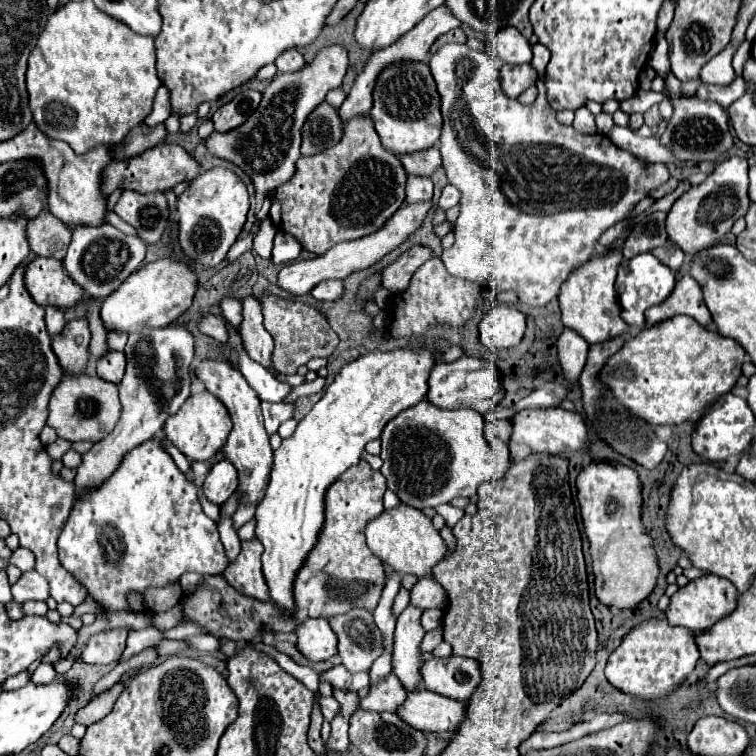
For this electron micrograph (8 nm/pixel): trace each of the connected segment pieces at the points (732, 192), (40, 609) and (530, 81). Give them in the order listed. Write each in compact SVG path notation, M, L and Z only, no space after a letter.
M729 157L721 161L707 179L691 189L687 189L671 207L667 215L669 241L675 243L683 253L697 253L715 245L723 235L727 235L735 219L745 217L749 209L749 177L747 161L743 157Z
M25 601L21 605L21 611L23 611L23 615L45 615L49 611L49 607L43 601Z
M503 65L501 89L509 99L517 99L527 87L535 85L537 73L531 65Z

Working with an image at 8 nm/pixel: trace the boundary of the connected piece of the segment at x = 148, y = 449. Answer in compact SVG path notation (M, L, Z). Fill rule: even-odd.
M159 439L145 441L123 455L115 473L111 473L99 487L83 497L77 497L67 521L57 539L61 565L87 587L89 595L107 611L129 611L127 593L143 593L147 587L165 587L179 581L187 571L221 575L229 565L225 547L219 539L215 521L209 519L197 497L197 485L191 483L173 463Z

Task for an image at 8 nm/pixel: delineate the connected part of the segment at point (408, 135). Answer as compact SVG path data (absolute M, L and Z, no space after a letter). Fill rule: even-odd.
M399 61L387 65L375 81L373 107L369 113L385 149L395 155L405 155L437 145L437 135L441 133L443 125L439 99L435 81L425 63Z

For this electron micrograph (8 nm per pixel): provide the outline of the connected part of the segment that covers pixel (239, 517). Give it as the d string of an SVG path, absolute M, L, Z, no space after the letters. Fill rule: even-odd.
M239 503L235 515L233 515L233 523L235 523L235 529L239 529L243 523L247 523L249 519L253 519L255 515L255 503Z

